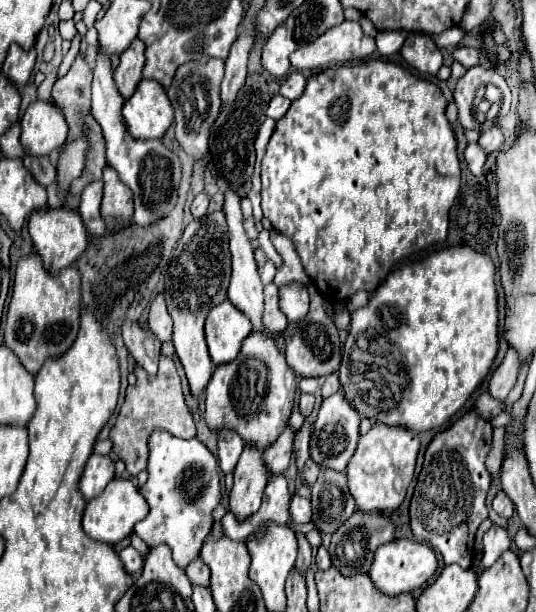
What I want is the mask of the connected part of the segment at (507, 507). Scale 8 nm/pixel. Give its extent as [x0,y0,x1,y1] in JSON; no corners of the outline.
[492,492,514,518]

